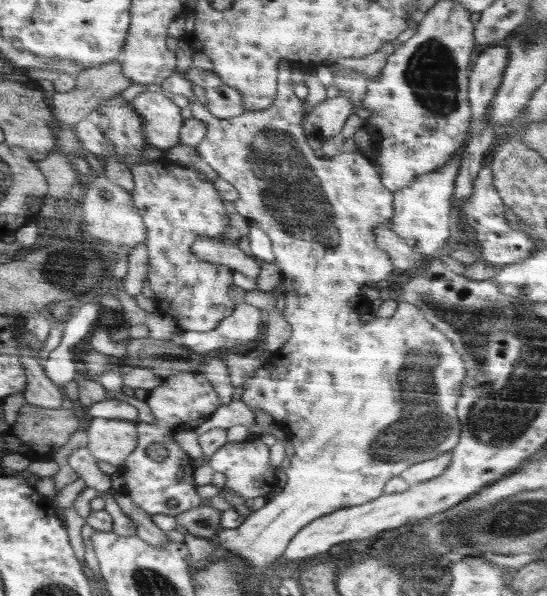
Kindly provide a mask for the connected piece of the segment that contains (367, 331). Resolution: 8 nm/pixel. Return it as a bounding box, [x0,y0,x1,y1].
[159,60,466,578]

